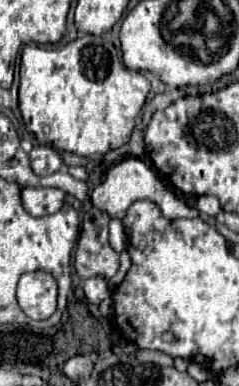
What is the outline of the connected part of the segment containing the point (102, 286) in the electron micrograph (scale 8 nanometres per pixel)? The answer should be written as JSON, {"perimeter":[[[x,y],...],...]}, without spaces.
{"perimeter":[[[89,278],[89,280],[85,280],[85,284],[83,284],[83,292],[85,292],[85,298],[87,298],[87,302],[91,302],[91,304],[99,305],[101,300],[105,300],[111,292],[109,292],[109,286],[107,286],[107,282],[103,280],[103,278]]]}

